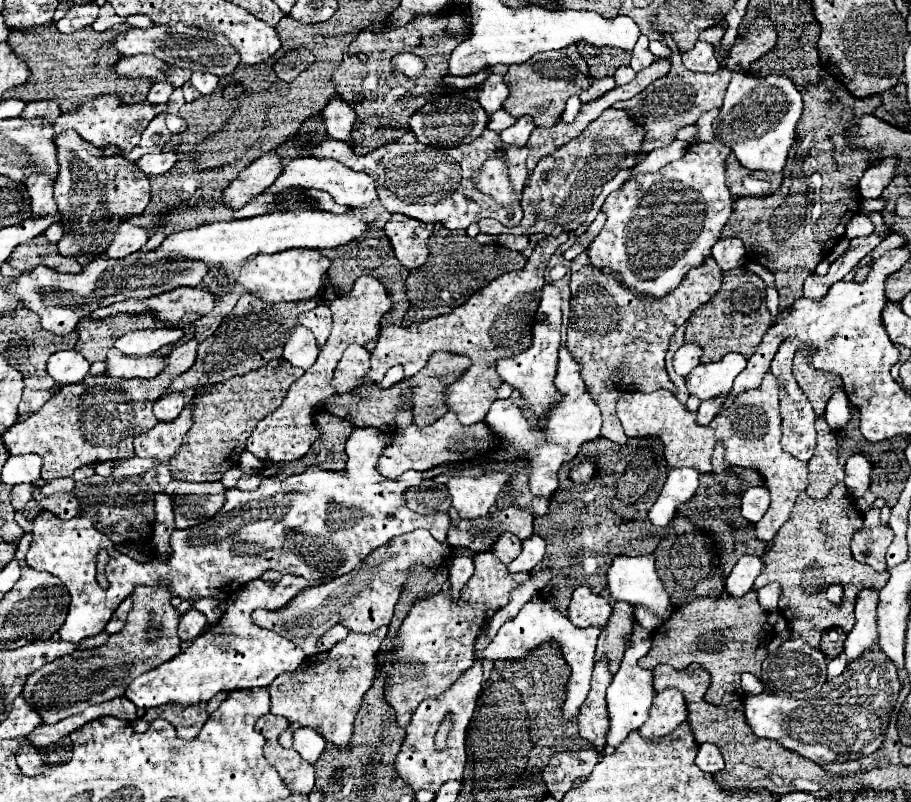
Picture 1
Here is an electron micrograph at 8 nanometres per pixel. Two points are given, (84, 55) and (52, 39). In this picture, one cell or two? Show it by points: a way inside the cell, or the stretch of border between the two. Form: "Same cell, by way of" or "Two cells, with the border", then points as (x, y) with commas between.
Same cell, by way of (65, 57)

